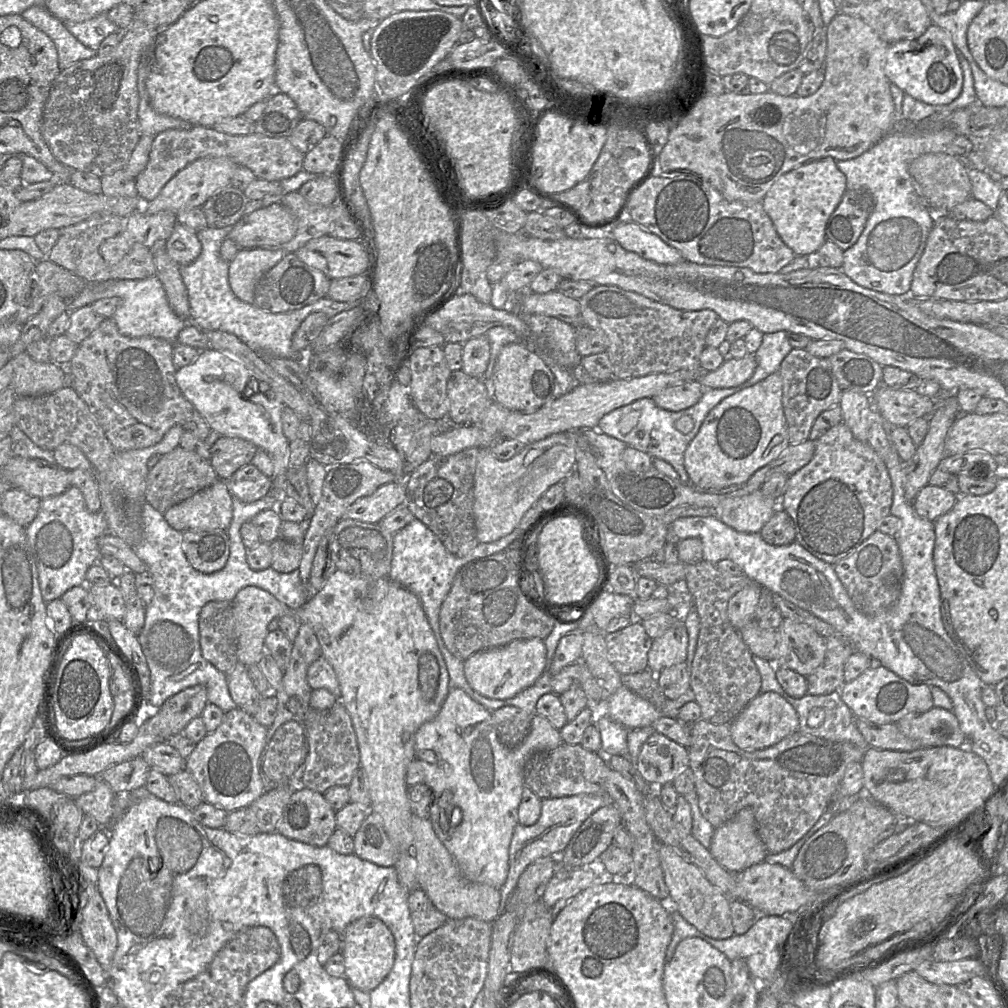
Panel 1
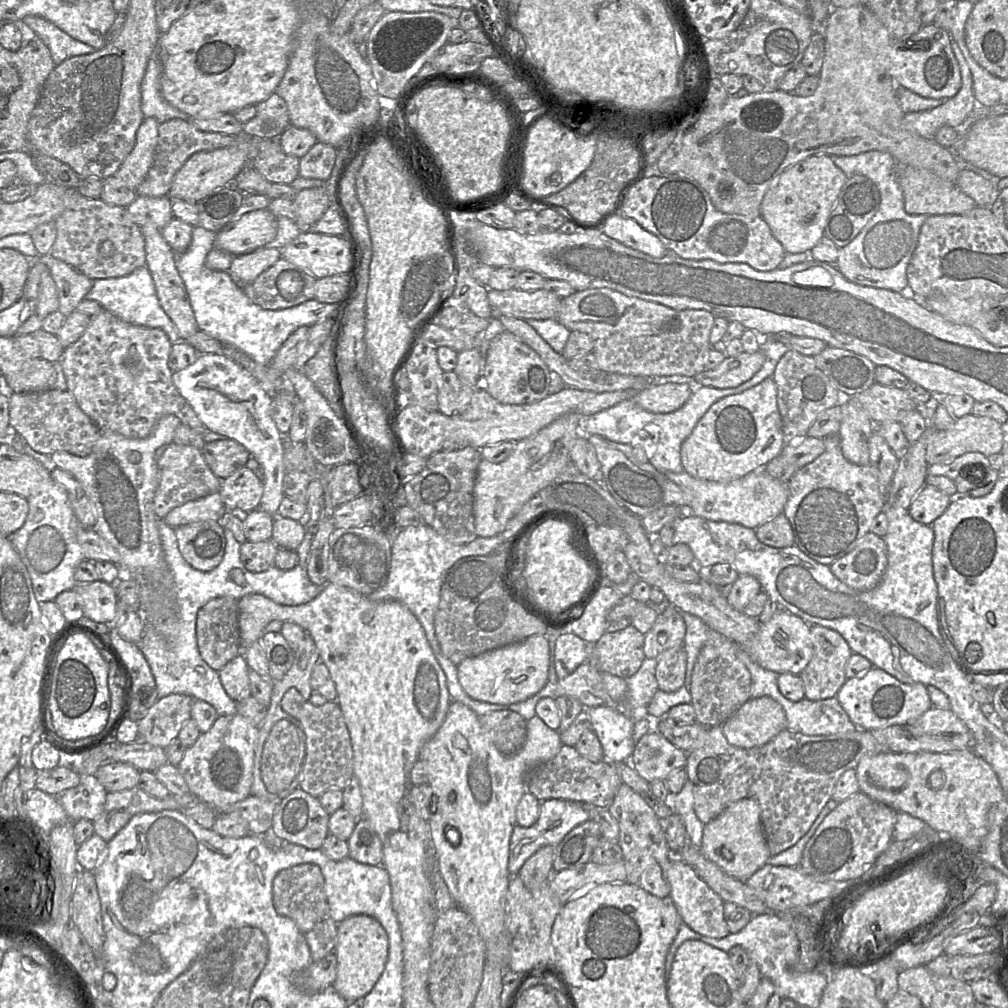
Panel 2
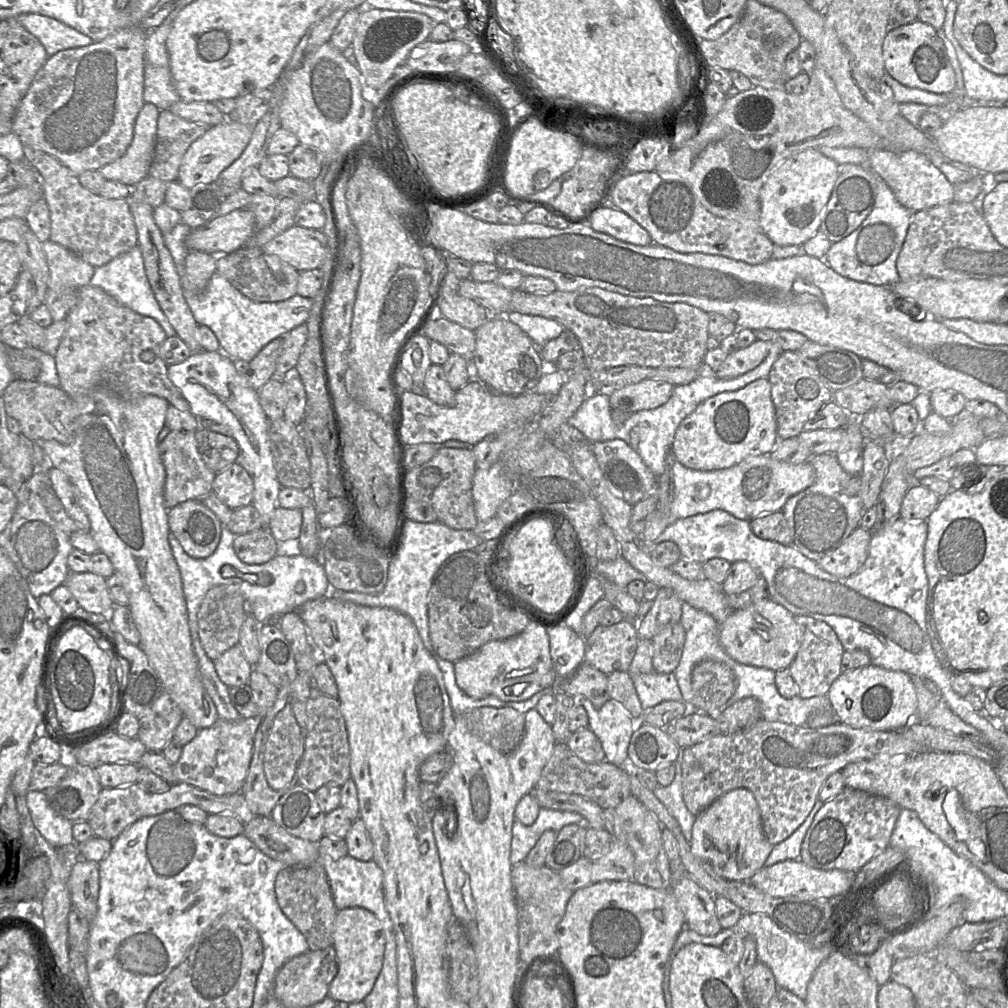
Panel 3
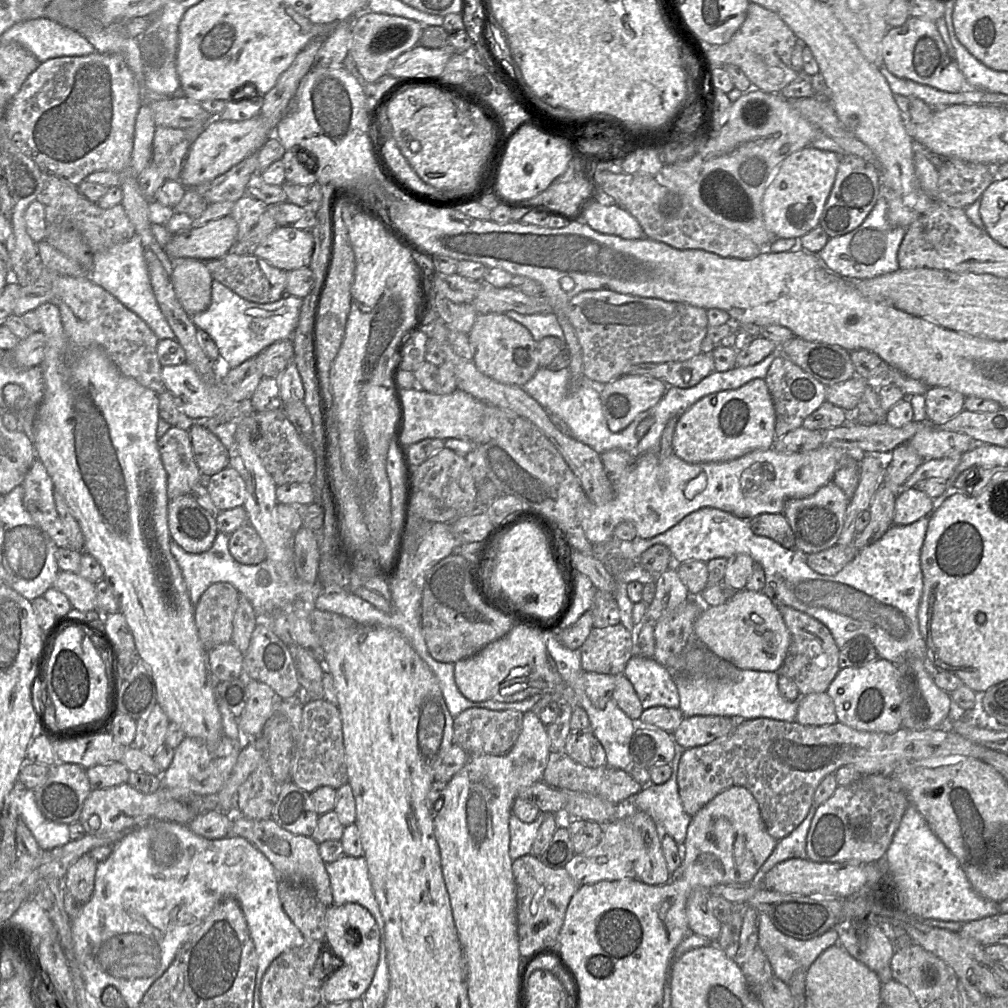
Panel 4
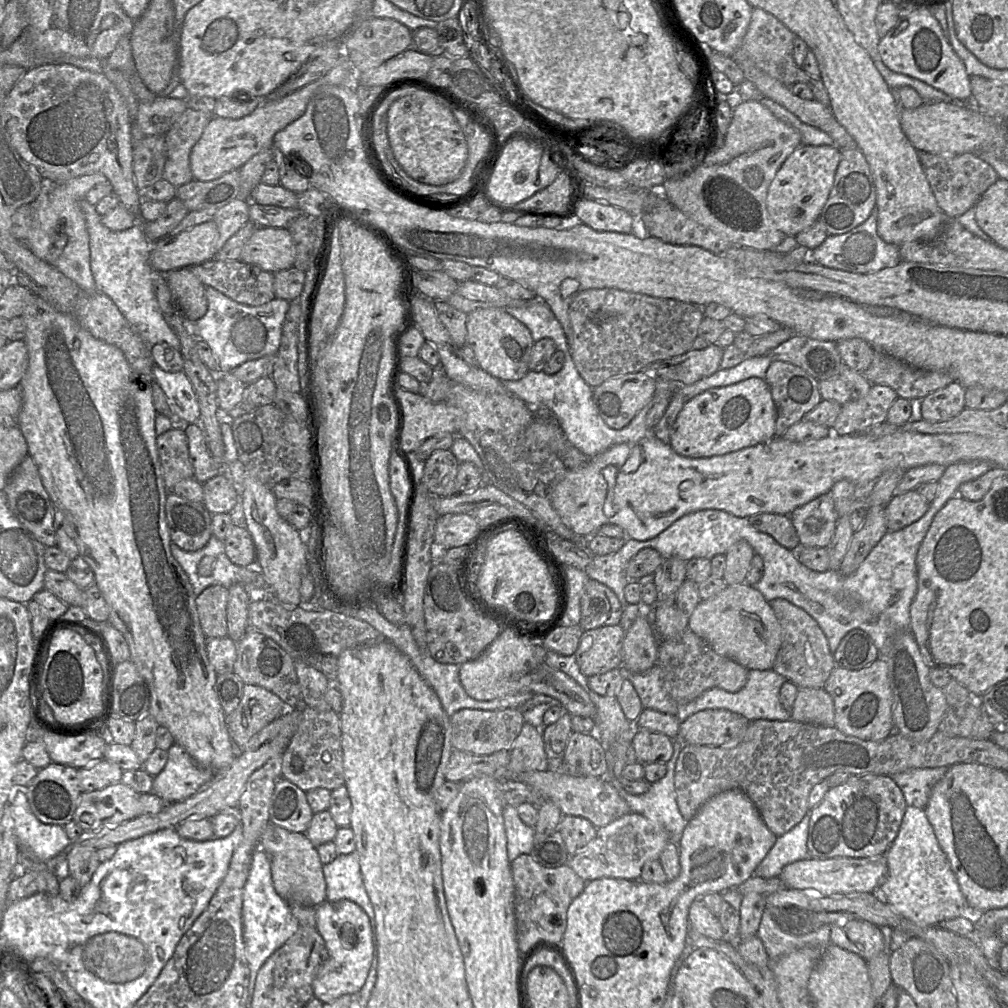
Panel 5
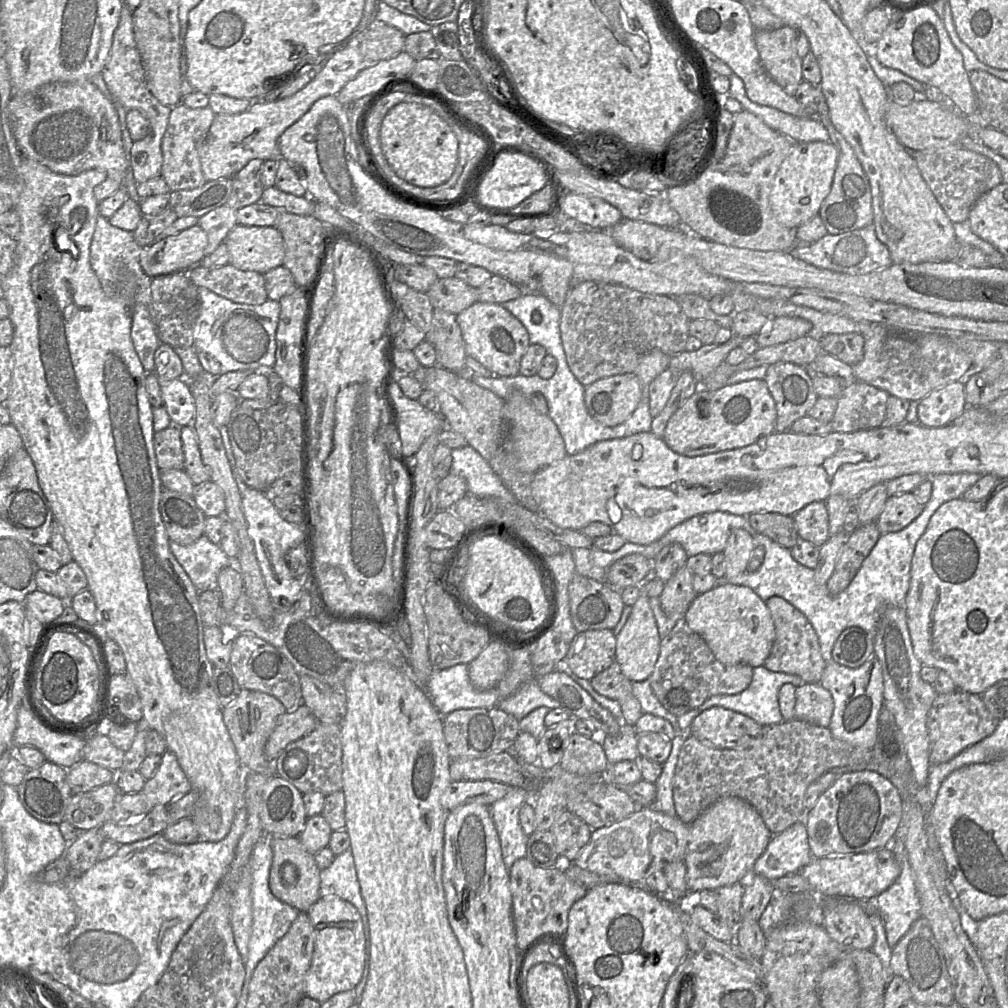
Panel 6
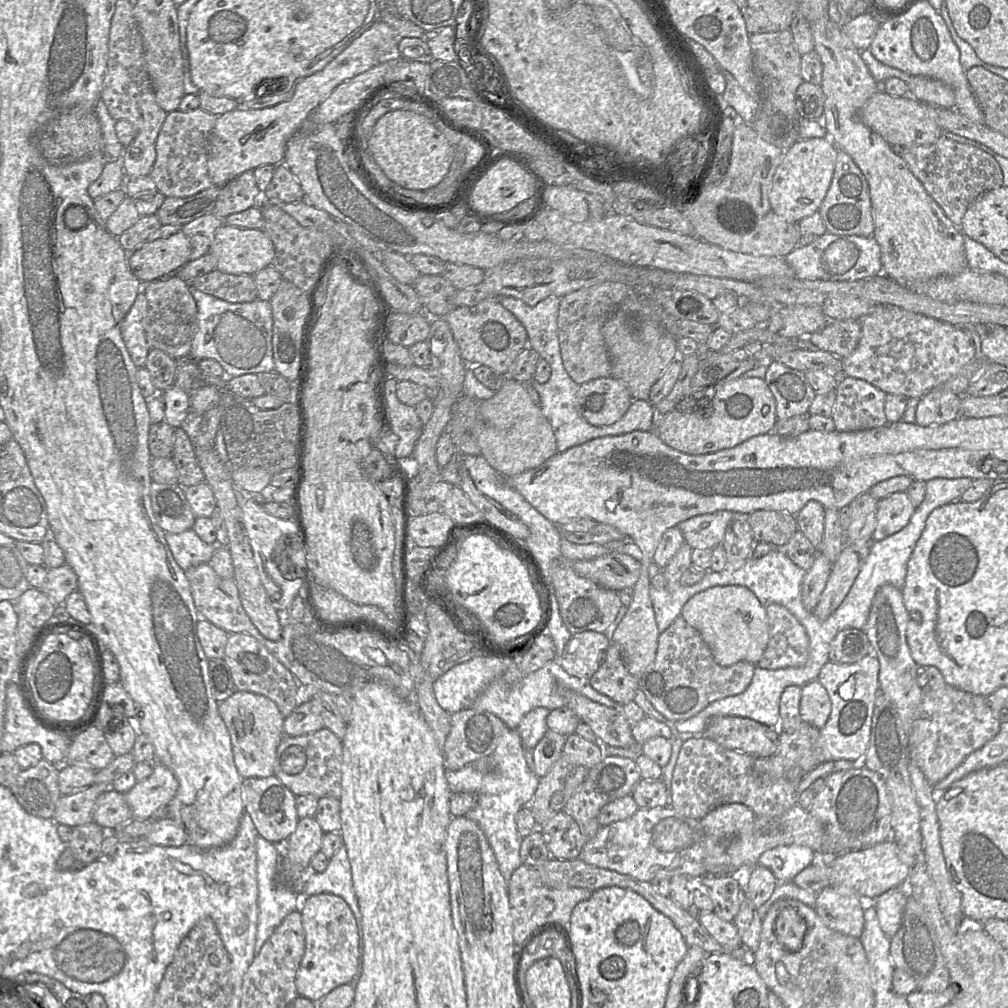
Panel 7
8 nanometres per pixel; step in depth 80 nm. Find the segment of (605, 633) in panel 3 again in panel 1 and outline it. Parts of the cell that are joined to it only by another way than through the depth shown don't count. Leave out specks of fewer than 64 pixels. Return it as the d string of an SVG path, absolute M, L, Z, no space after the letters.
M631 623L621 630L605 634L608 659L621 676L645 671L652 641L641 623Z

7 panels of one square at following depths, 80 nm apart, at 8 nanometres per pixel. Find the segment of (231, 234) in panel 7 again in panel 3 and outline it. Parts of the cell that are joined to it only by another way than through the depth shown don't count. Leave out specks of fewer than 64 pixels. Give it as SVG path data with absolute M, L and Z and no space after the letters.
M292 226L261 247L263 255L276 255L298 271L319 269L328 242L321 230Z

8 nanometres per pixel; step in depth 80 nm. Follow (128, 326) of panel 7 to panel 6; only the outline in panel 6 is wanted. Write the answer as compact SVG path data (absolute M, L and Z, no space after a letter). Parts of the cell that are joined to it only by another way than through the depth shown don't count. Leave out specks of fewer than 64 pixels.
M137 302L134 305L131 320L131 340L138 358L148 372L154 372L154 352L160 341L151 319L150 305Z

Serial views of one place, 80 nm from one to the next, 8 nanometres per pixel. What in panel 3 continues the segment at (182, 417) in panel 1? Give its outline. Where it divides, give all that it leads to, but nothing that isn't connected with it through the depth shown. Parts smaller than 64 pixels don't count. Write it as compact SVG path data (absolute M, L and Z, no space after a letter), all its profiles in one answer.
M91 284L76 291L77 303L66 316L66 331L54 355L60 386L71 397L82 397L98 387L106 387L124 399L141 395L155 395L182 411L189 411L189 404L181 391L168 377L168 365L160 356L160 347L167 335L160 324L147 316L136 313L121 304L102 288Z

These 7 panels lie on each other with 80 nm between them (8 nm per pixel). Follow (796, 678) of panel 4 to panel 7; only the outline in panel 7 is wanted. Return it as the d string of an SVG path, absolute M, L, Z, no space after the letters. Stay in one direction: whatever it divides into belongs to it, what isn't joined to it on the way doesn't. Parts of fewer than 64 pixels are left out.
M771 603L766 607L766 613L769 641L755 666L767 670L804 666L810 647L804 626L782 605Z

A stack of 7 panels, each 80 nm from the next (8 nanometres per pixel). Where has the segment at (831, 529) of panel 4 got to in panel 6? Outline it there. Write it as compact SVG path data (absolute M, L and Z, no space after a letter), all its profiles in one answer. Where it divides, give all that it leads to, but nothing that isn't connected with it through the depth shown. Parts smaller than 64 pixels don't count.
M824 501L812 502L793 516L798 537L821 547L829 539L829 518Z

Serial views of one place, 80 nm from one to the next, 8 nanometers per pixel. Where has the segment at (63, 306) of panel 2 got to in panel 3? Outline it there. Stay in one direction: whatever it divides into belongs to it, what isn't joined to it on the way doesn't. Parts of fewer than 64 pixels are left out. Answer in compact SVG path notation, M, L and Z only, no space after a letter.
M52 240L42 246L49 267L50 290L59 295L76 293L80 287L90 284L95 267Z

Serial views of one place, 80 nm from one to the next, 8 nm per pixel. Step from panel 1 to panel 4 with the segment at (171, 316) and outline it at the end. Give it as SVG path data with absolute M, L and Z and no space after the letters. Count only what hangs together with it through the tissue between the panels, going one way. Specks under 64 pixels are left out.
M137 233L124 243L93 254L93 267L89 278L94 284L104 288L124 306L137 314L159 340L176 339L175 333L171 329L156 300L144 257L141 238Z

